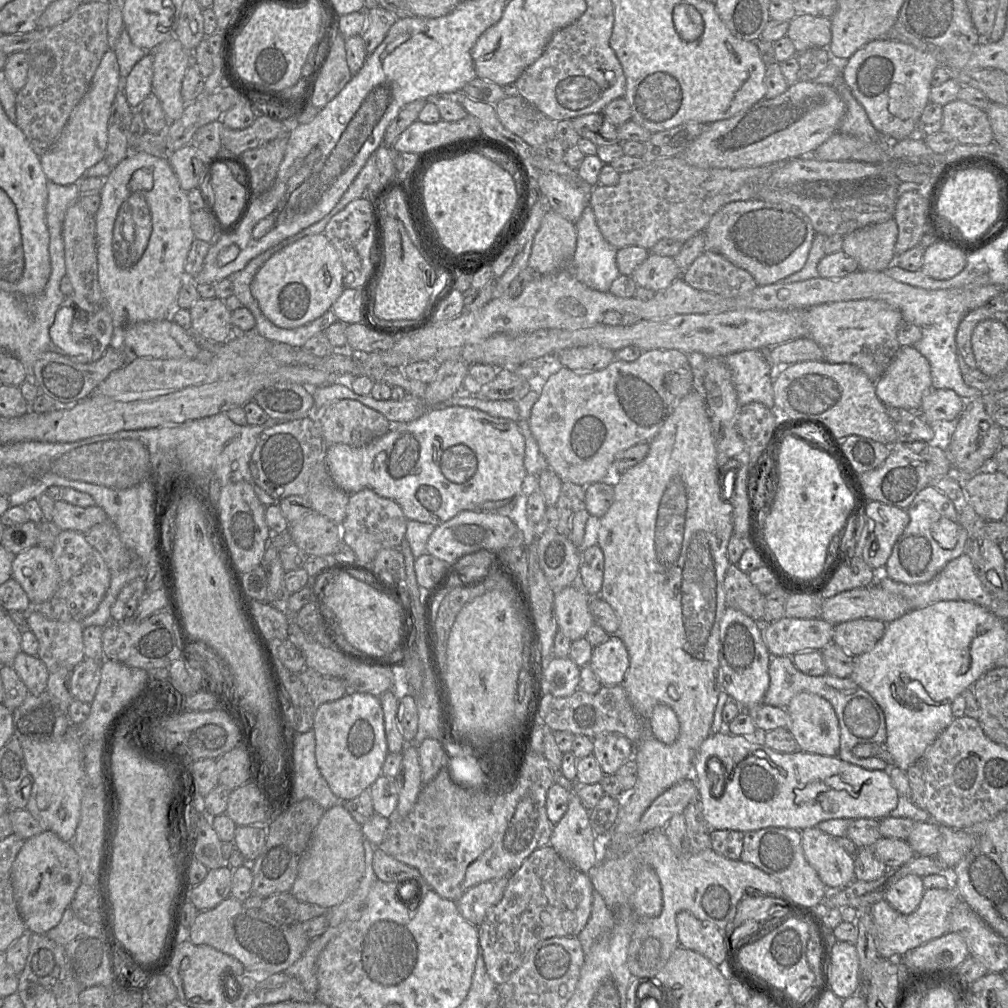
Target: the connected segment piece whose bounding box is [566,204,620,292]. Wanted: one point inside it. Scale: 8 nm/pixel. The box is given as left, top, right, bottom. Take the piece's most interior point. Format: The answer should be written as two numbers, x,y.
594,264

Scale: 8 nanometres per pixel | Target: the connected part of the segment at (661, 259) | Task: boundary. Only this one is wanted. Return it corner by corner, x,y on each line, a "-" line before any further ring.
650,253
647,259
635,268
631,277
638,287
657,292
671,285
681,275
674,257

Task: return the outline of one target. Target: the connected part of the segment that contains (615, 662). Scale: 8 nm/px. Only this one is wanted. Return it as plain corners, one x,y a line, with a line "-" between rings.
617,635
593,648
589,666
602,686
622,684
629,667
629,657
623,641

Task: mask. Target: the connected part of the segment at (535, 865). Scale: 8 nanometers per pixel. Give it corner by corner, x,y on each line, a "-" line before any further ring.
550,844
529,855
510,876
502,899
489,909
484,921
478,926
479,946
487,973
493,982
499,986
508,981
539,942
554,937
577,937
590,918
593,891
587,873
566,862

